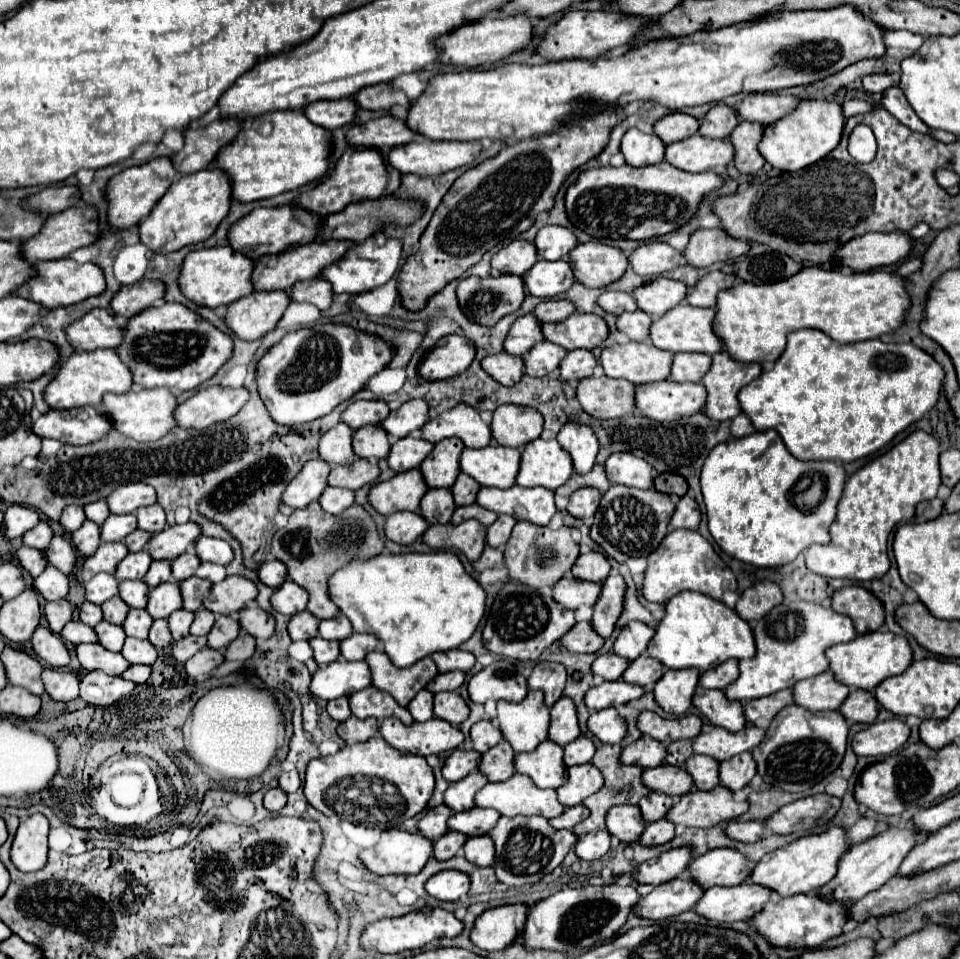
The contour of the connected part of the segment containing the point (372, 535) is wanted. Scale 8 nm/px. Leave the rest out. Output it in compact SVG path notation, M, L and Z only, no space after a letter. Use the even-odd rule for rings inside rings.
M314 501L306 509L296 509L288 517L288 525L278 529L272 539L272 557L284 561L288 567L288 577L310 593L308 611L318 619L330 619L340 613L338 607L330 603L330 595L326 595L326 579L330 579L330 575L334 575L338 567L344 567L354 559L372 559L382 551L384 539L380 537L378 525L372 515L358 503L354 503L342 515L326 515L320 503ZM294 543L302 545L300 555L290 553L290 547Z

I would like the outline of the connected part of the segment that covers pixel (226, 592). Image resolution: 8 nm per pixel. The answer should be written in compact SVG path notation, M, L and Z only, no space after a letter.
M232 575L212 587L210 595L204 599L204 607L210 609L212 613L232 615L252 605L256 597L258 597L258 587L254 581Z

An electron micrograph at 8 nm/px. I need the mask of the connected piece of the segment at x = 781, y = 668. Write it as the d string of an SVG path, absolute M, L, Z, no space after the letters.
M788 601L780 603L764 615L754 625L754 639L756 639L756 655L752 659L740 661L740 677L726 687L726 697L736 701L750 701L758 697L772 695L780 689L794 687L800 679L808 679L820 675L828 669L826 663L826 649L856 639L854 623L848 615L838 615L834 609L824 609L818 603L806 601Z

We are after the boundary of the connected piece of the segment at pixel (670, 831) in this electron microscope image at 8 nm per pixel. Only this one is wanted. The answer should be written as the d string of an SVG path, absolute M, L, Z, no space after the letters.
M666 817L654 823L648 823L648 827L642 833L642 845L664 845L666 841L674 839L674 823L670 823Z

